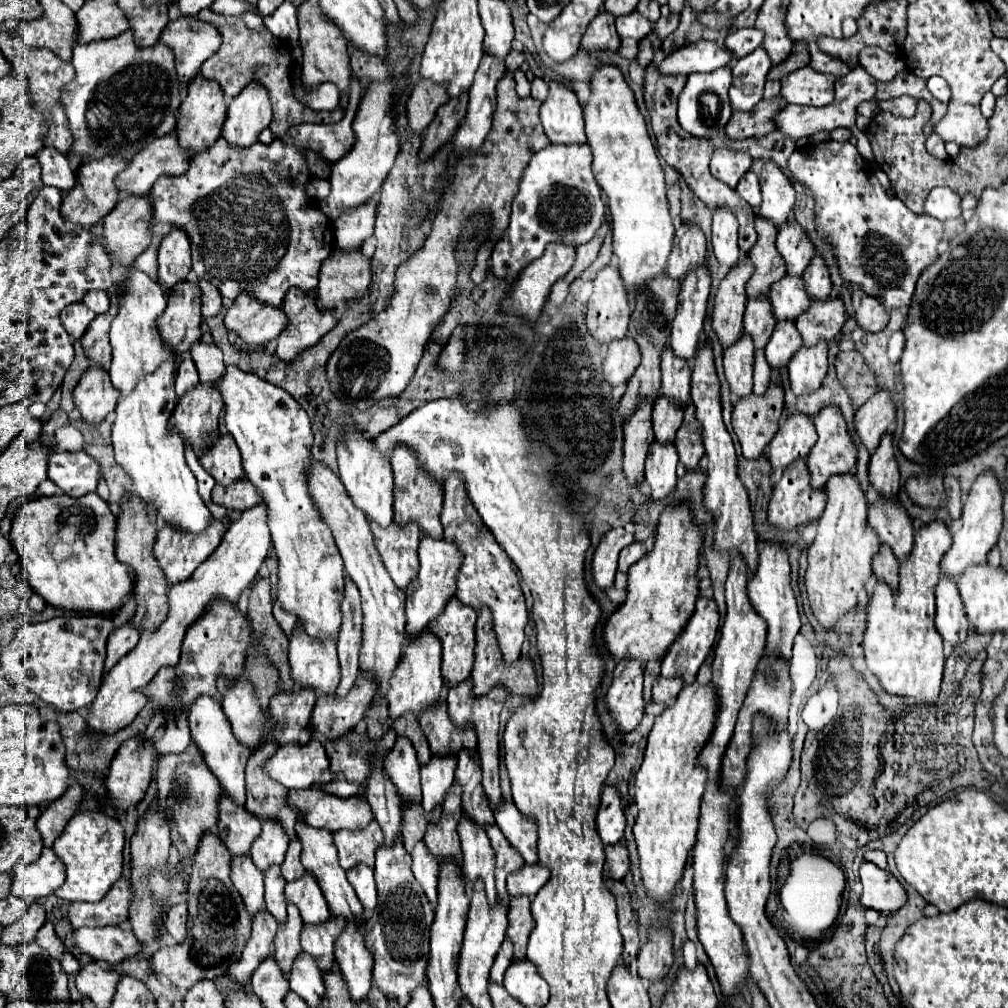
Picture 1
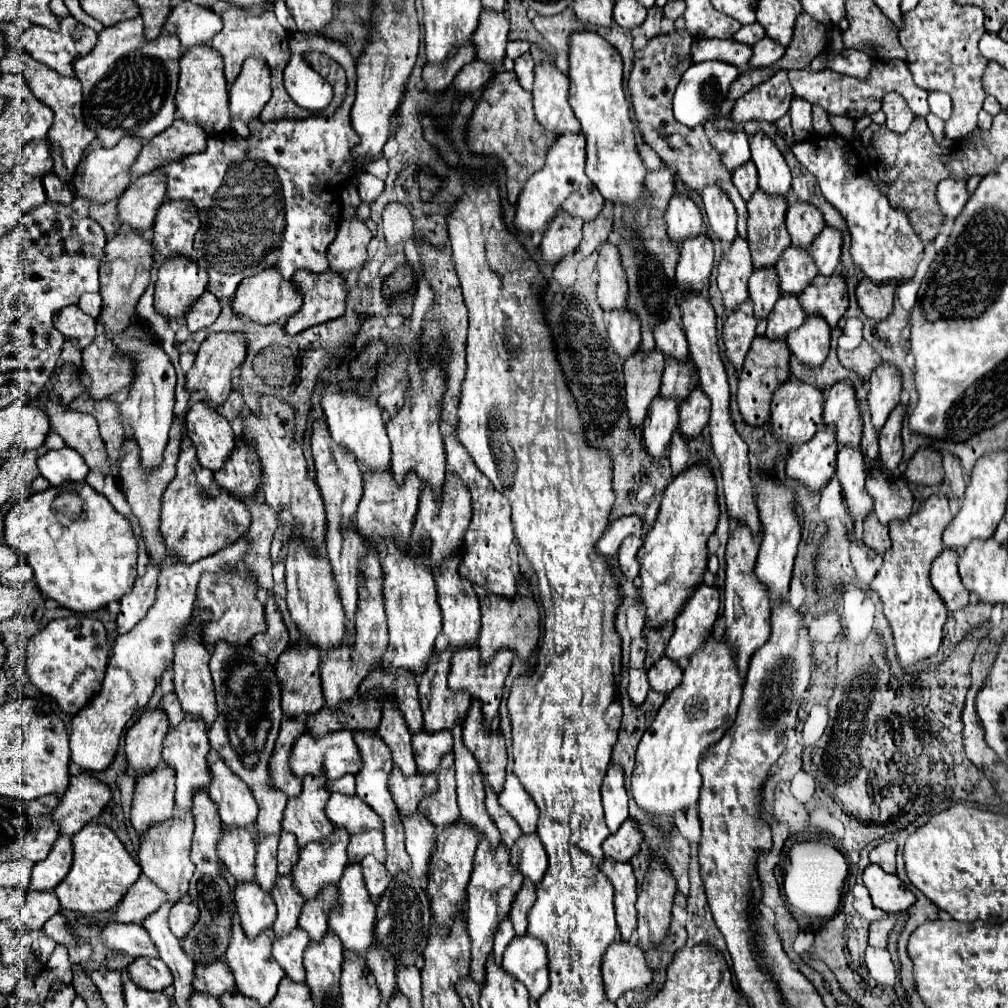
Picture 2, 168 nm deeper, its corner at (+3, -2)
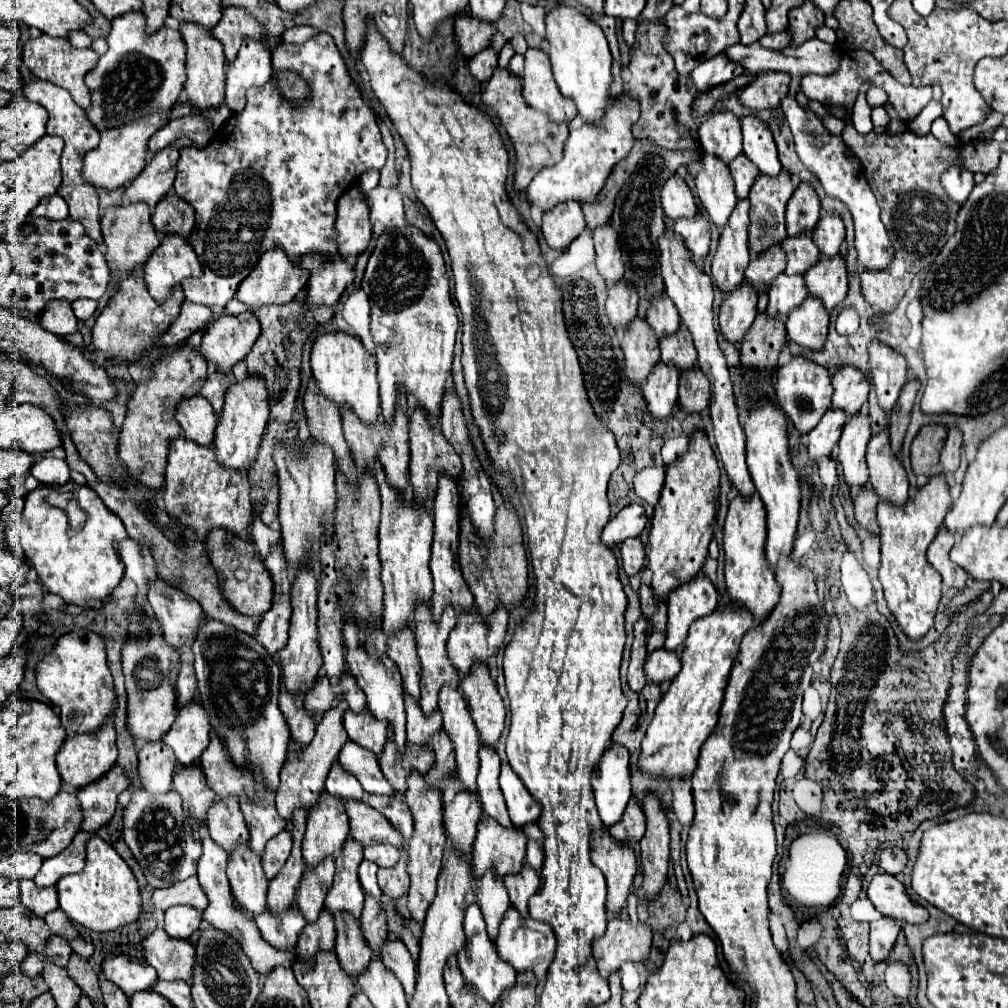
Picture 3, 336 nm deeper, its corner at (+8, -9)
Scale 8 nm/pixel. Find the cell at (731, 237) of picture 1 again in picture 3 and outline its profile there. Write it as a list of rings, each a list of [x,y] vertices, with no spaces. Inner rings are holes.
[[[704,154],[702,170],[696,174],[696,192],[708,218],[718,228],[726,226],[736,206],[734,180],[728,170],[728,164],[724,164],[720,158],[712,154]]]

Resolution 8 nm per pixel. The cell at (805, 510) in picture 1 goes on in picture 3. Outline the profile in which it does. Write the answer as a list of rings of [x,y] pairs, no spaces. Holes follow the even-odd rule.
[[[830,408],[818,426],[808,432],[808,454],[812,460],[818,460],[822,456],[830,456],[834,444],[840,440],[842,428],[848,420],[848,414],[844,410]]]

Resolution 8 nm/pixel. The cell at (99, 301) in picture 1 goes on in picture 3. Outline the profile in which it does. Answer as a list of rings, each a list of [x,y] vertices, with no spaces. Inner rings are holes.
[[[82,298],[82,300],[74,300],[72,308],[74,308],[74,314],[78,320],[88,320],[96,312],[96,302]]]

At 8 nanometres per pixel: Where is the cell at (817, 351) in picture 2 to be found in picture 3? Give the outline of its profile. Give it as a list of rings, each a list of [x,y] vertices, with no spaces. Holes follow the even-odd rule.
[[[808,296],[800,306],[796,306],[788,314],[786,332],[792,342],[820,350],[828,332],[828,310],[822,306],[822,300]]]

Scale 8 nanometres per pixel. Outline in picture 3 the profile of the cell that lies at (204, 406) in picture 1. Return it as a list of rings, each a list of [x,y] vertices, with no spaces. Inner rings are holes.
[[[252,310],[236,316],[222,316],[208,326],[200,344],[200,354],[208,362],[216,362],[222,372],[228,372],[236,362],[246,358],[258,336],[260,320]]]

